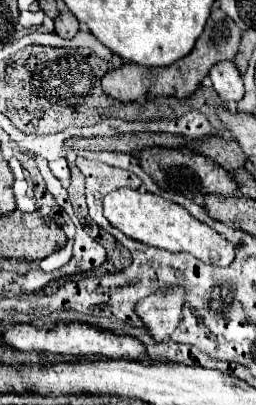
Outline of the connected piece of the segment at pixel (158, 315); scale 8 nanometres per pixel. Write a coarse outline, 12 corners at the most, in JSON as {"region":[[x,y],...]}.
{"region":[[180,285],[138,301],[136,311],[156,341],[182,319],[186,289]]}

